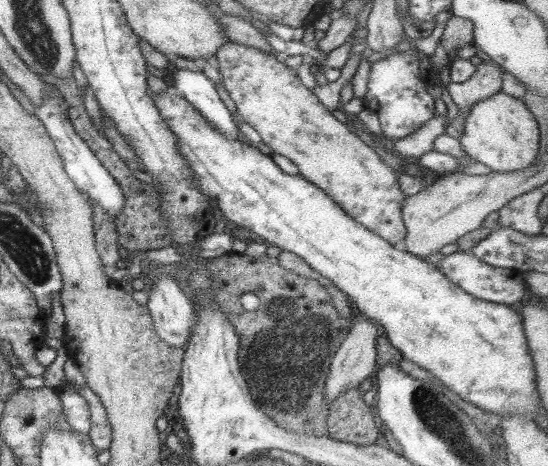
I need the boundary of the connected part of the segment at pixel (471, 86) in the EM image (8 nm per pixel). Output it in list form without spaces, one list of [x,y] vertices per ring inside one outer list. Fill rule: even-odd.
[[[491,62],[476,65],[473,75],[463,83],[449,82],[446,85],[451,101],[458,107],[457,117],[447,125],[444,133],[459,139],[463,133],[466,113],[481,98],[489,97],[500,91],[502,73]]]

